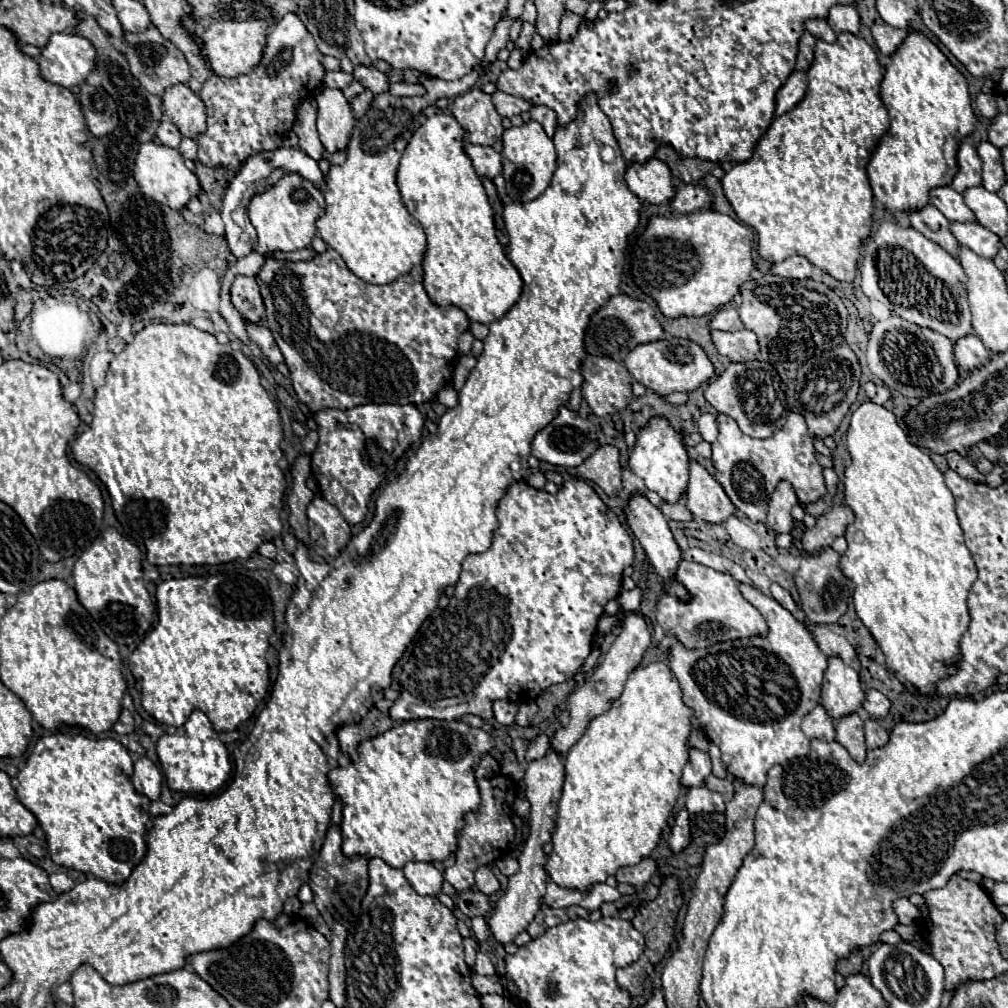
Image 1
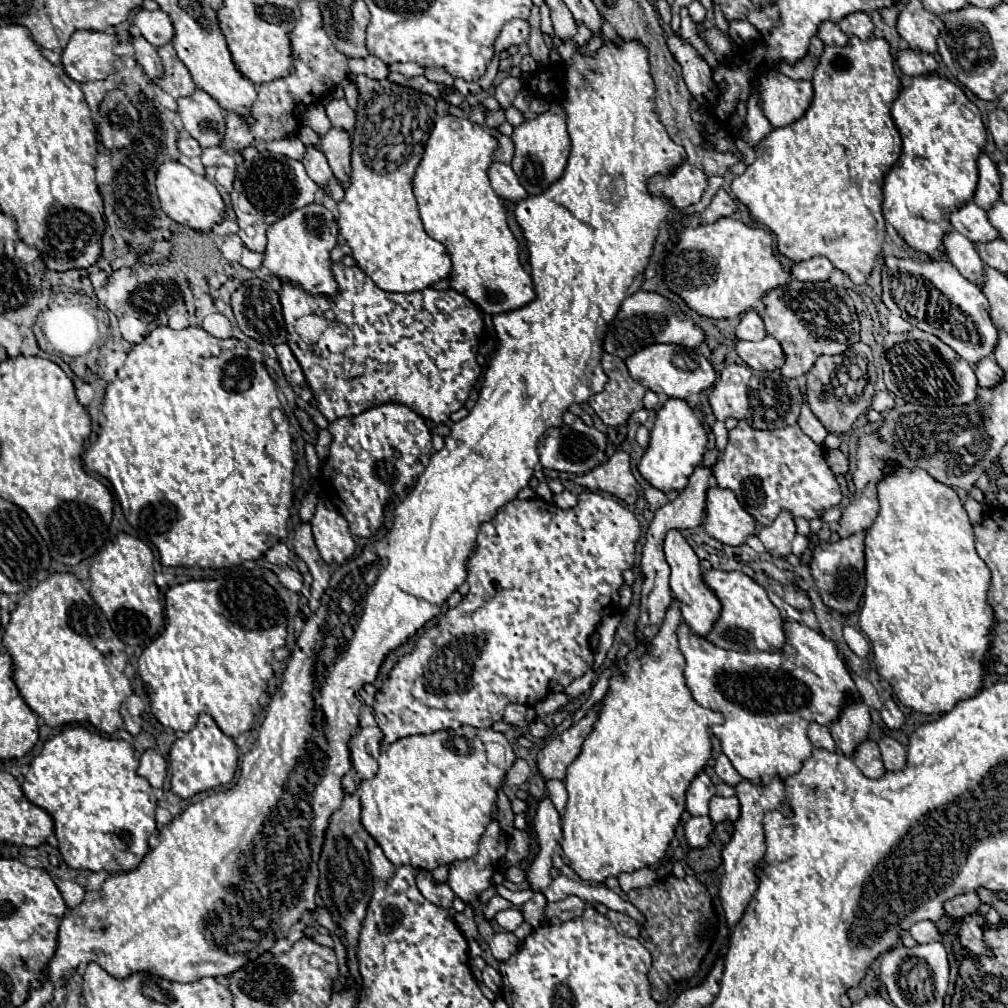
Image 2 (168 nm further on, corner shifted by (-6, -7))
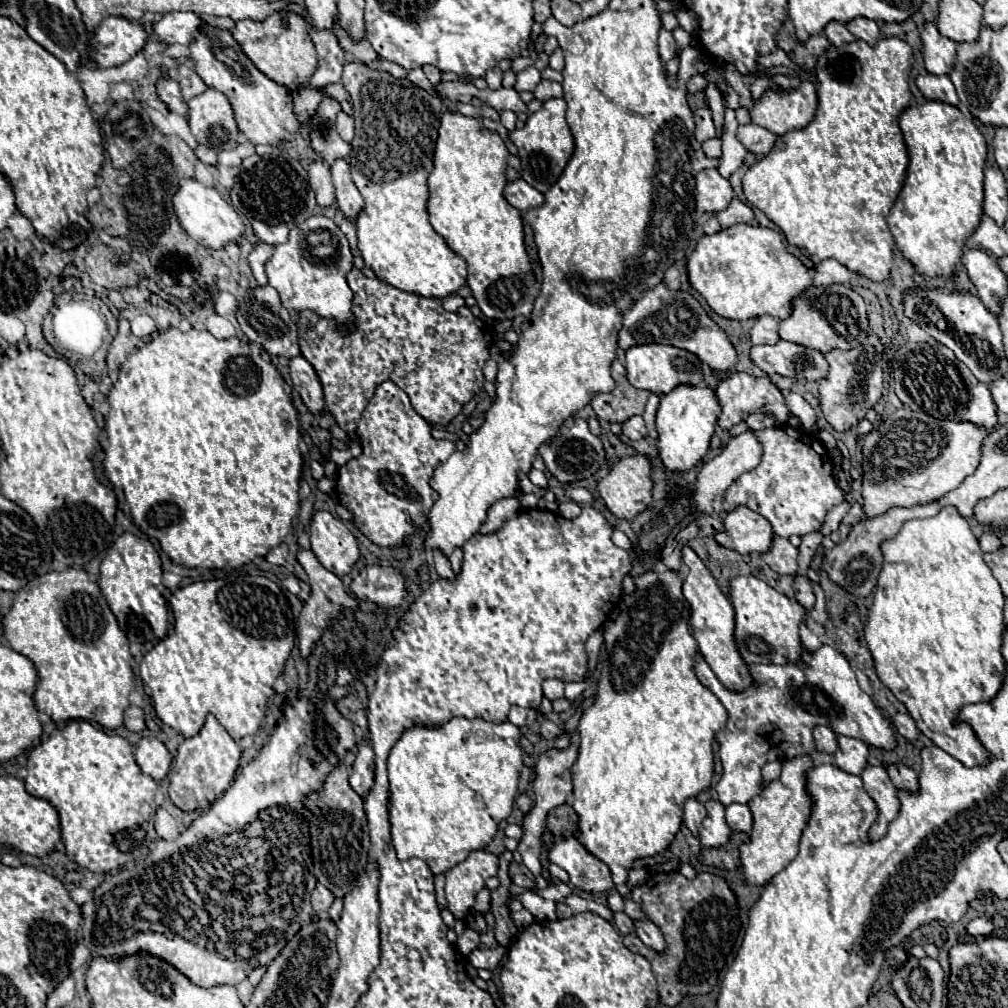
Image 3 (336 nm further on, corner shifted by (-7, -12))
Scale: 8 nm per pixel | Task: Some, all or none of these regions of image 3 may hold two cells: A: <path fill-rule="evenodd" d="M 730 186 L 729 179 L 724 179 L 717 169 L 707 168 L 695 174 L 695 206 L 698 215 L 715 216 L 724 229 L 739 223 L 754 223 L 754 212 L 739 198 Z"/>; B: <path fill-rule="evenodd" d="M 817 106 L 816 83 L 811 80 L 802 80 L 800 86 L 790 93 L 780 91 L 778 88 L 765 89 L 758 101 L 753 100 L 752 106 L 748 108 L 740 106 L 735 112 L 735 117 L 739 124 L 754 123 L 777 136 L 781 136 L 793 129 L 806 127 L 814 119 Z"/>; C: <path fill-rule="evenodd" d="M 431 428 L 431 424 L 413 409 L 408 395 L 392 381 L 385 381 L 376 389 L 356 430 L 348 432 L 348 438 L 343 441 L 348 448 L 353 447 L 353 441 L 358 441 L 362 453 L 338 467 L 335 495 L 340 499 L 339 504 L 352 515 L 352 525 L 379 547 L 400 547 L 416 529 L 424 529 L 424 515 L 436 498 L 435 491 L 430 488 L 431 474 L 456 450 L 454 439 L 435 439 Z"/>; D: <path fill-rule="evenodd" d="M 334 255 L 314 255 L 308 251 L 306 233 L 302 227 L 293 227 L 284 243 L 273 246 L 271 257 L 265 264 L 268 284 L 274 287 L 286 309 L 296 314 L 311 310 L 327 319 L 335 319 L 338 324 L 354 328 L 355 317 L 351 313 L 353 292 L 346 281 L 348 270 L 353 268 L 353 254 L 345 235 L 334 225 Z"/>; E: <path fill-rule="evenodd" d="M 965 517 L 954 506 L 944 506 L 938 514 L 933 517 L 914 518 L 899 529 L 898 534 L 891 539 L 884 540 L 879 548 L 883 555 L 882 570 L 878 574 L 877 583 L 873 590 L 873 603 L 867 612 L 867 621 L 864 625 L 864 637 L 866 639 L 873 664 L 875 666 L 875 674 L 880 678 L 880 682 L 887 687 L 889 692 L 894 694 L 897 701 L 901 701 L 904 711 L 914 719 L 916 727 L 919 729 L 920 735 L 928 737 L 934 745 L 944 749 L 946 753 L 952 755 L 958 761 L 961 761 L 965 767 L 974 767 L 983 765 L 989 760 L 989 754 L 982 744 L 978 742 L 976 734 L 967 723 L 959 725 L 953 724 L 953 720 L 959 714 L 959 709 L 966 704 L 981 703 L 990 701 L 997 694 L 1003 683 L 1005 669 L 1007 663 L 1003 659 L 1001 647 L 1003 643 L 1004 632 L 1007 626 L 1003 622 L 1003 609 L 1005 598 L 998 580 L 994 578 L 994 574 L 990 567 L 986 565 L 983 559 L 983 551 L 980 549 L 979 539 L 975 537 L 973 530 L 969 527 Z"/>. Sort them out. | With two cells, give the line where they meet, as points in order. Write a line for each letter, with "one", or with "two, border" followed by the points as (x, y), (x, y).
A: two, border (734, 198), (723, 209), (711, 214)
B: one
C: one
D: one
E: one

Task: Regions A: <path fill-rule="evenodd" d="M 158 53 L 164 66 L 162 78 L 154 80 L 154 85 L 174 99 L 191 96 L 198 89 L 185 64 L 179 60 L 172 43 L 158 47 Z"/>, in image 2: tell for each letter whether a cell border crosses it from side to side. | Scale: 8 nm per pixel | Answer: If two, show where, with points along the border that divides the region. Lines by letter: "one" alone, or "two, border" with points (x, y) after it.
A: one

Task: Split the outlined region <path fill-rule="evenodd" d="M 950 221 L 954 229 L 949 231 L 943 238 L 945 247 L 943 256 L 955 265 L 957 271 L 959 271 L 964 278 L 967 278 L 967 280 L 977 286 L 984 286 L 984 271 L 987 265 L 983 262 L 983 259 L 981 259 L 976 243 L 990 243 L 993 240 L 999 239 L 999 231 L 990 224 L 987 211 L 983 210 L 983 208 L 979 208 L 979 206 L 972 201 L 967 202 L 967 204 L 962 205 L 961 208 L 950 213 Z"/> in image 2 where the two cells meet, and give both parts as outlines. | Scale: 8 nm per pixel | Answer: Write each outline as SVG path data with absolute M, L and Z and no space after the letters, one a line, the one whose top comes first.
M970 201L950 213L951 225L974 243L990 243L999 239L999 231L992 226L987 211Z
M953 229L943 238L943 244L943 256L955 265L957 271L973 284L984 286L984 271L987 265L981 259L976 243Z

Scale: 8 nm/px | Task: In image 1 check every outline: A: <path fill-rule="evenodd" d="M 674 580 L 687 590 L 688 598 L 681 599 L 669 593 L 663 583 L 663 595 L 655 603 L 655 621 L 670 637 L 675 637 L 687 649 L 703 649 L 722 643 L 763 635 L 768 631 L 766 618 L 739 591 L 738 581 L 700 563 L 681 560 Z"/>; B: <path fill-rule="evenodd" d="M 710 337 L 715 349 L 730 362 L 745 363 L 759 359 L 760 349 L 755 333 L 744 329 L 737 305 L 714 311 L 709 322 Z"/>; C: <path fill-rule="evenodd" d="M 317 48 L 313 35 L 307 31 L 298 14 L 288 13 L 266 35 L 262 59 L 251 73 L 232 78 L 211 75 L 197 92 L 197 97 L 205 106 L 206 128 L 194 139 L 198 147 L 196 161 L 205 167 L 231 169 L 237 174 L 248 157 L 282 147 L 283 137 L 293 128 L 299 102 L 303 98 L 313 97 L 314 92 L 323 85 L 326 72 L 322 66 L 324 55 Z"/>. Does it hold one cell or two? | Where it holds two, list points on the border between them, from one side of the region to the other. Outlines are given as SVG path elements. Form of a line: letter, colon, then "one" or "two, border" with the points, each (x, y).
A: one
B: two, border (743, 329), (733, 331), (710, 330)
C: one

